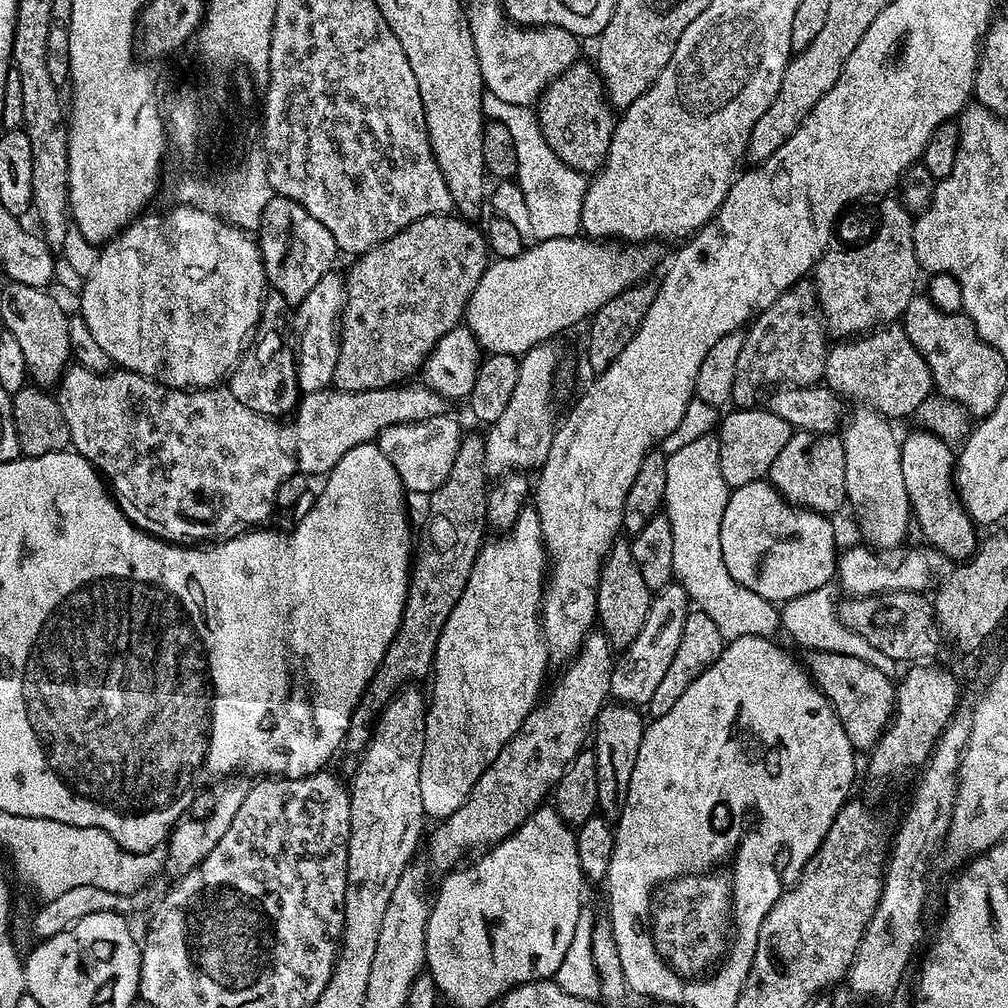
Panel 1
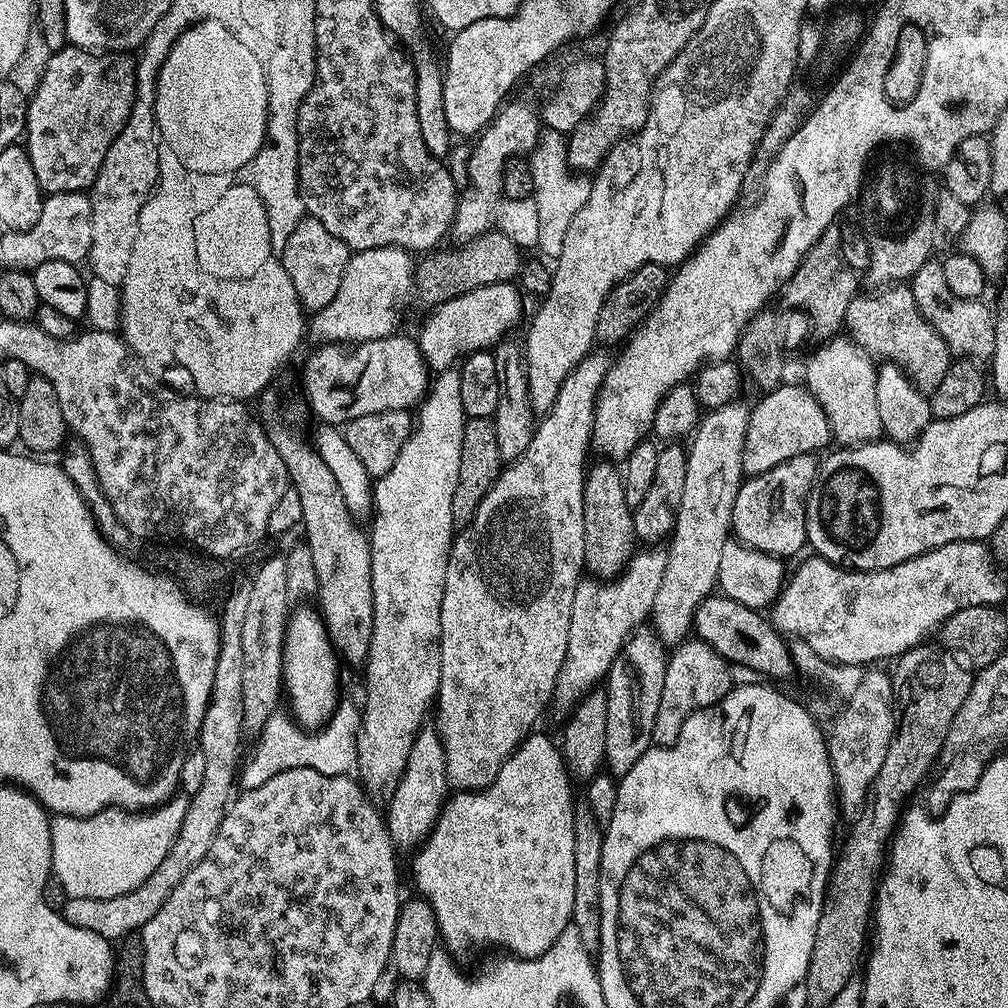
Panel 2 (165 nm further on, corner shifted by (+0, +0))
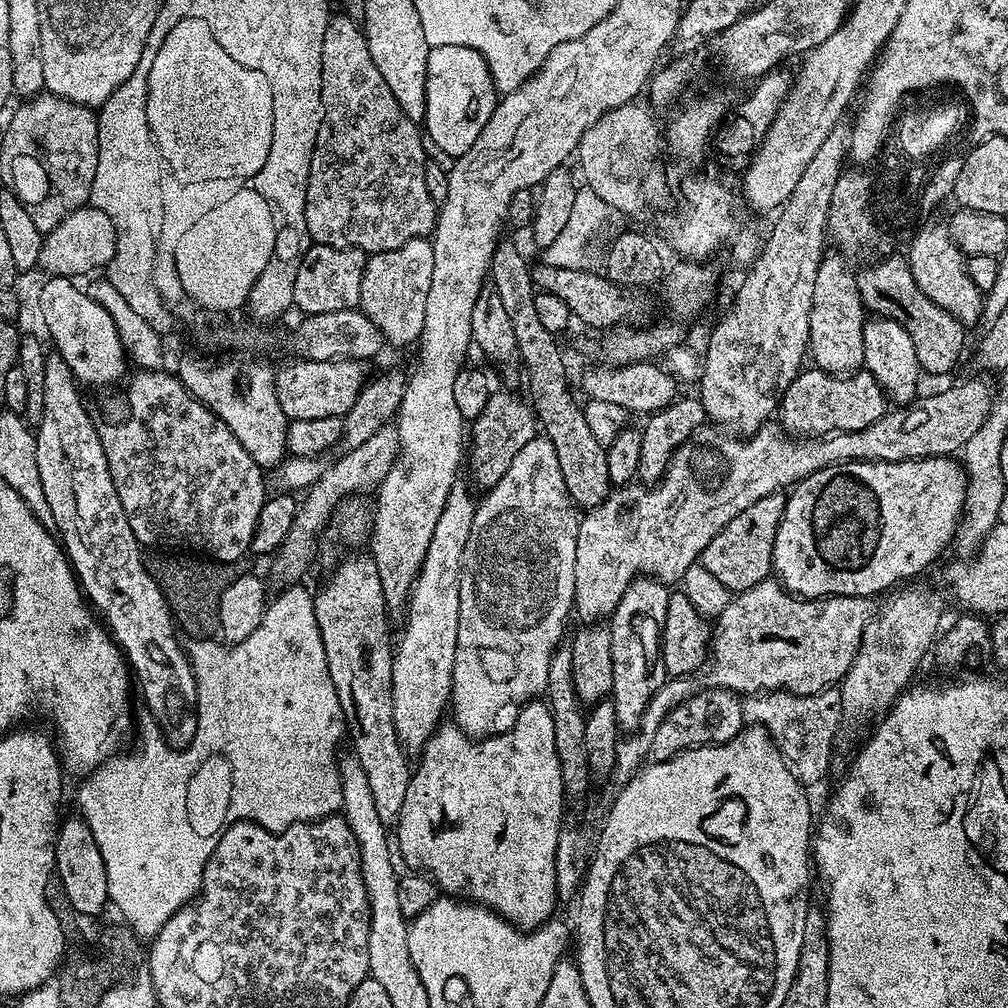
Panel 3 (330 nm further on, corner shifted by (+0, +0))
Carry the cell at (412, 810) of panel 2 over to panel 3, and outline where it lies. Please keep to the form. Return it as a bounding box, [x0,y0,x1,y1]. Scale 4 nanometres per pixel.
[392,486,477,754]

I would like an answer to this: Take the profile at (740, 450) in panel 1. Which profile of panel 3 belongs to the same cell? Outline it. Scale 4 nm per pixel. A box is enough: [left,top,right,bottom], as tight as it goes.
[778,368,887,437]

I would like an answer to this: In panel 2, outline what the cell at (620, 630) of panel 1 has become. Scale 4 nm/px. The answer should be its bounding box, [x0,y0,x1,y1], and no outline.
[582,458,638,580]

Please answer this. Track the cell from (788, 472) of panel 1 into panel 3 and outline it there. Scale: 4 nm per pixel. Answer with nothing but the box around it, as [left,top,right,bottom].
[699,491,785,593]

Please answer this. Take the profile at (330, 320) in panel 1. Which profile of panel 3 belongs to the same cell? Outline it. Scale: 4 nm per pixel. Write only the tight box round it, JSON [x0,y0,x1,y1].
[358,238,434,345]

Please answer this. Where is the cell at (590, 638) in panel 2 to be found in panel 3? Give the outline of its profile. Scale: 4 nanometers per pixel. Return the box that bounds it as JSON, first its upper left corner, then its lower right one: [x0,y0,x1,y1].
[574,377,994,622]

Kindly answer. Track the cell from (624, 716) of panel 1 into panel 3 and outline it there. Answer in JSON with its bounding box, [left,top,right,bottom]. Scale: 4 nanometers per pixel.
[610,578,669,734]

